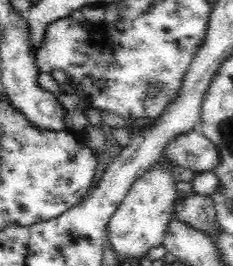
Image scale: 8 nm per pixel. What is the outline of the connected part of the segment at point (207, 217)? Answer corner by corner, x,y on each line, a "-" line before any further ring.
191,192
174,203
174,213
194,228
208,233
217,225
211,195

